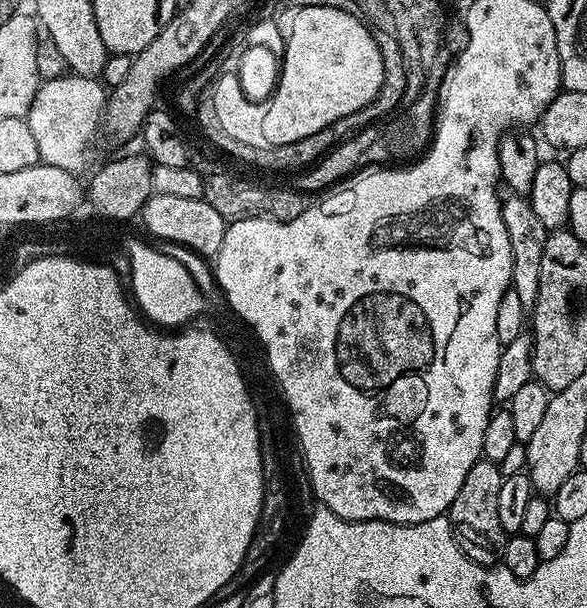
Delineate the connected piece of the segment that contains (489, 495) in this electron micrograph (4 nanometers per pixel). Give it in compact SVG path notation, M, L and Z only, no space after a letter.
M481 458L478 463L471 465L459 494L455 496L455 501L447 512L447 518L463 553L471 557L471 561L482 563L484 567L494 566L505 549L507 532L503 525L499 525L499 489L502 478L498 464L491 462L490 459Z

